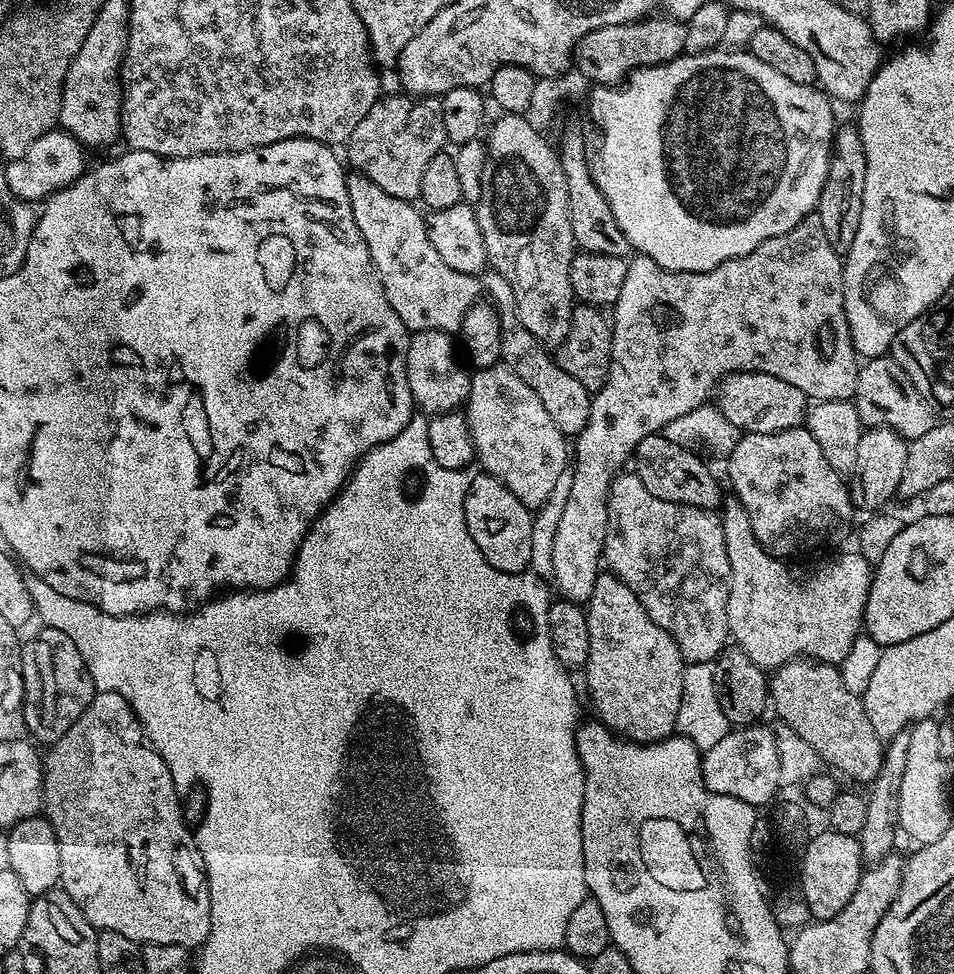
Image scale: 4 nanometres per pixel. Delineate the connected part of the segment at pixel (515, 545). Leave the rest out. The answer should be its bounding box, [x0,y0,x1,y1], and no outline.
[463,472,532,573]

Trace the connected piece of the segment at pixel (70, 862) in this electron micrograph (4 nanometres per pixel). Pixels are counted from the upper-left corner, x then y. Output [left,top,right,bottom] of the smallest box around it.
[42,692,210,950]

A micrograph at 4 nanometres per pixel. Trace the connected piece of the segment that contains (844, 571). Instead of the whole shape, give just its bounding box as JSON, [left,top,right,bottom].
[719,499,872,670]

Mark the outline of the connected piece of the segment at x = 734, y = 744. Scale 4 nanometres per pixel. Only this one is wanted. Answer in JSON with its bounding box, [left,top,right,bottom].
[700,726,781,806]

